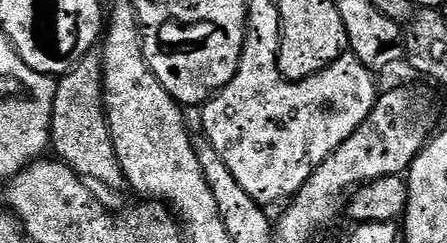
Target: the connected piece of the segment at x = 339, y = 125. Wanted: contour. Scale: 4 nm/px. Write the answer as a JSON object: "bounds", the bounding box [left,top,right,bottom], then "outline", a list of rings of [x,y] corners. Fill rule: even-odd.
{"bounds":[199,30,378,205],"outline":[[[275,30],[265,35],[249,34],[244,41],[242,57],[234,77],[221,91],[216,92],[207,103],[199,108],[200,123],[204,126],[203,138],[218,149],[218,157],[226,161],[230,173],[234,173],[238,185],[254,197],[261,205],[280,203],[291,200],[306,185],[308,178],[370,117],[378,98],[376,91],[377,76],[358,57],[345,53],[335,59],[330,66],[318,74],[306,77],[297,83],[290,83],[280,72],[280,40]]]}

